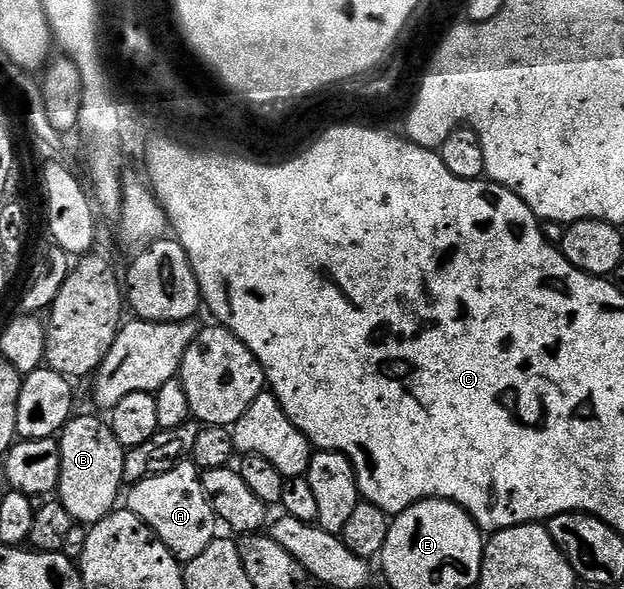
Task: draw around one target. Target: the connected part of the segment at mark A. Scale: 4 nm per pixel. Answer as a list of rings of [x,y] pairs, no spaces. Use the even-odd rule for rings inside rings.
[[[190,461],[178,463],[165,473],[130,484],[125,495],[125,507],[175,554],[180,564],[186,565],[201,557],[201,553],[205,553],[205,549],[209,549],[209,545],[217,538],[216,513],[203,488],[201,472]]]

